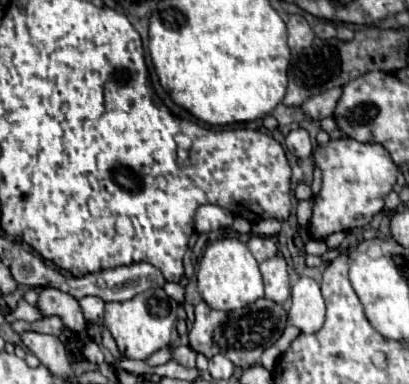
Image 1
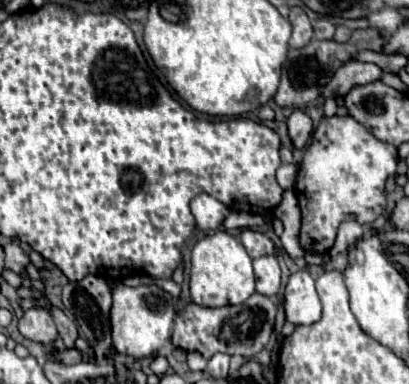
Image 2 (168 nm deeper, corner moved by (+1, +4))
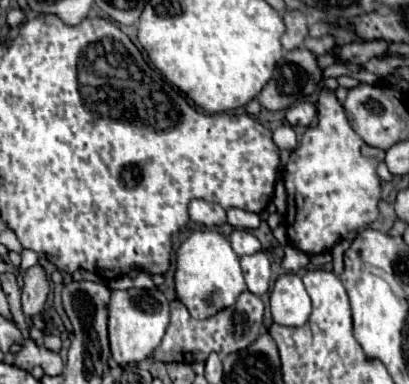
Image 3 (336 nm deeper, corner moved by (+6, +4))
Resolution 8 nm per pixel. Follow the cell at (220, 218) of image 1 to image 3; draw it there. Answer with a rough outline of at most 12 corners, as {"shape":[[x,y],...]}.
{"shape":[[193,200],[189,216],[203,226],[225,224],[225,210],[207,200]]}

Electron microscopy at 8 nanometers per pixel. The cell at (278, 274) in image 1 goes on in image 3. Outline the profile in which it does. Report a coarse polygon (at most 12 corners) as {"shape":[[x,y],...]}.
{"shape":[[263,252],[241,256],[247,288],[269,290],[271,266]]}

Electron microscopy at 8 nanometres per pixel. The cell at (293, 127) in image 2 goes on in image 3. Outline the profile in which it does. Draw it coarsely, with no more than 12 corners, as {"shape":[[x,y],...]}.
{"shape":[[311,102],[291,106],[287,122],[291,126],[309,126],[315,112]]}

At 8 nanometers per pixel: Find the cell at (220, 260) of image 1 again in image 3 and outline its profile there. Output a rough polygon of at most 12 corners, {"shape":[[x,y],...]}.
{"shape":[[217,230],[177,248],[175,292],[193,318],[233,306],[239,256]]}

